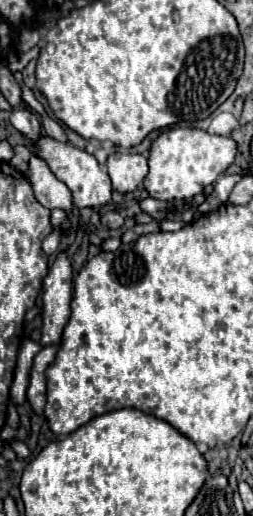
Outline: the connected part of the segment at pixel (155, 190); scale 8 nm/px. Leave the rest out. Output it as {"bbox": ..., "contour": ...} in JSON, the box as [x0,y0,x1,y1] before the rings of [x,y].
{"bbox":[143,129,235,199],"contour":[[[167,129],[151,143],[147,157],[149,173],[143,179],[143,187],[153,199],[189,199],[203,193],[203,189],[211,185],[217,179],[217,175],[233,163],[233,159],[235,141],[231,137],[211,135],[201,129]]]}

